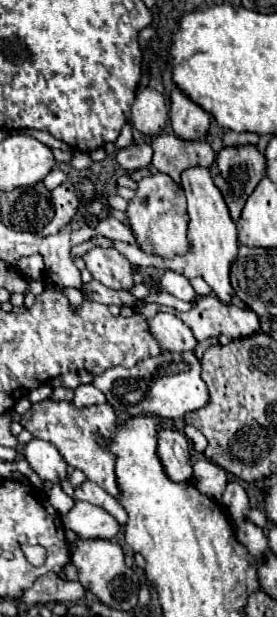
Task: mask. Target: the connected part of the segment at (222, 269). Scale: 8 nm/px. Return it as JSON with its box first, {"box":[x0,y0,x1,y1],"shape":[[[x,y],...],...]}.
{"box":[71,166,237,302],"shape":[[[195,166],[195,168],[187,168],[181,172],[181,188],[185,190],[187,196],[187,214],[189,214],[189,224],[187,224],[187,236],[189,236],[189,252],[185,256],[173,256],[173,260],[161,260],[159,256],[149,256],[145,252],[141,252],[137,246],[125,244],[125,242],[113,242],[107,238],[93,238],[85,244],[79,244],[73,248],[71,258],[83,256],[87,250],[91,250],[95,244],[97,246],[115,246],[119,252],[123,252],[131,264],[137,264],[143,270],[175,270],[179,274],[183,274],[185,278],[193,278],[193,276],[201,276],[217,294],[217,298],[221,302],[231,302],[233,296],[233,288],[229,282],[229,268],[231,262],[237,256],[237,226],[229,216],[229,210],[225,206],[225,200],[219,192],[219,188],[213,184],[213,178],[209,174],[209,168],[203,166]]]}

